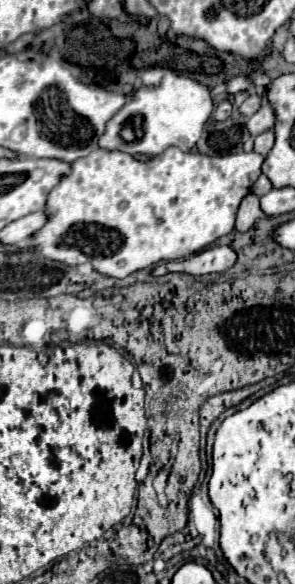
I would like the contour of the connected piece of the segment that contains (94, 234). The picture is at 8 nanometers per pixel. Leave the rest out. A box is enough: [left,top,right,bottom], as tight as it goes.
[30,147,264,279]

